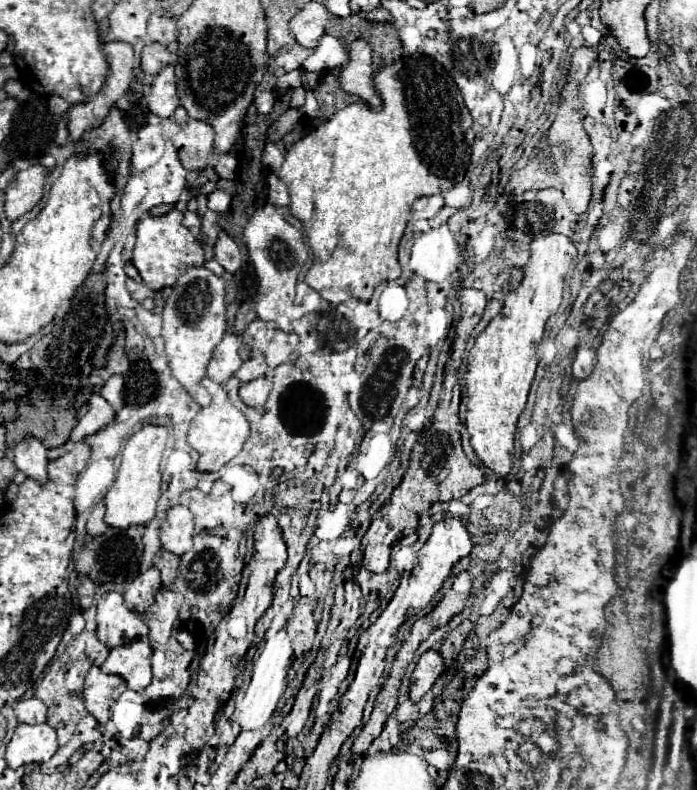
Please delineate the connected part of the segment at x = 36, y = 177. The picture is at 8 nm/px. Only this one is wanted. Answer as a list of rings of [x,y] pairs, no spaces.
[[[31,165],[15,175],[5,189],[5,215],[9,221],[29,213],[43,197],[47,169],[43,165]]]

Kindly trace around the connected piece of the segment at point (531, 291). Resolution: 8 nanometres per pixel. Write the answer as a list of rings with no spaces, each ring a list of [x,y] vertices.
[[[551,233],[535,237],[531,243],[531,259],[525,265],[525,277],[521,285],[505,297],[501,313],[475,339],[475,345],[469,351],[469,365],[465,373],[465,425],[477,457],[497,475],[507,475],[511,471],[513,435],[535,377],[537,345],[541,343],[545,323],[557,313],[561,305],[565,275],[573,265],[575,255],[577,249],[565,235]]]

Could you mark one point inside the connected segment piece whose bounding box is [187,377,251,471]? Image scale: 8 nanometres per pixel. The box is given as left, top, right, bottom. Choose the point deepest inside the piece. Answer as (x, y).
(218, 433)

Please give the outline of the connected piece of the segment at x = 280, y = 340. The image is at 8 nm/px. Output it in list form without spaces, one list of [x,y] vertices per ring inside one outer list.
[[[277,329],[269,347],[265,349],[269,369],[275,369],[277,365],[281,365],[295,351],[297,343],[299,343],[299,337],[295,333],[285,333],[285,331]]]

